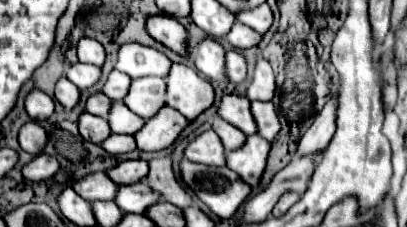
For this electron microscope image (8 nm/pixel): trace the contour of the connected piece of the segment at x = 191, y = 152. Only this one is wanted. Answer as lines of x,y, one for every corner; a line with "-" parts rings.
204,131
200,137
196,137
192,143
188,143
184,155
192,163
200,163
200,165
208,165
208,167
226,165
224,145
222,145
222,141
218,141
218,135
214,131

